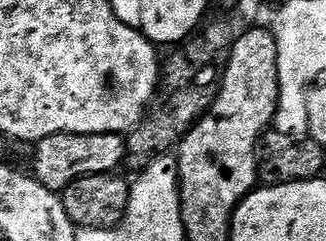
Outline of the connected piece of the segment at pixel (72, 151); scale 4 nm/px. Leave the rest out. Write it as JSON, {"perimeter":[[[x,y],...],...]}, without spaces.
{"perimeter":[[[61,133],[60,135],[48,135],[42,141],[37,142],[33,149],[33,176],[38,178],[41,185],[48,187],[57,194],[61,194],[63,189],[66,189],[81,177],[114,173],[121,170],[126,160],[125,140],[116,133],[97,133],[96,135]]]}

